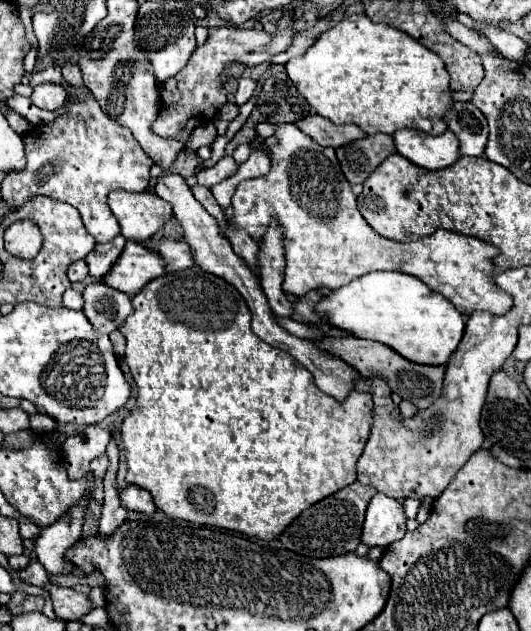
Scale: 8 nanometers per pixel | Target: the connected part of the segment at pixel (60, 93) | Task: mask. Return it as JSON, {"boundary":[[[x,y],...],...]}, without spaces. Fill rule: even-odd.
{"boundary":[[[39,84],[31,94],[31,102],[41,110],[57,110],[67,100],[67,92],[61,84]]]}

